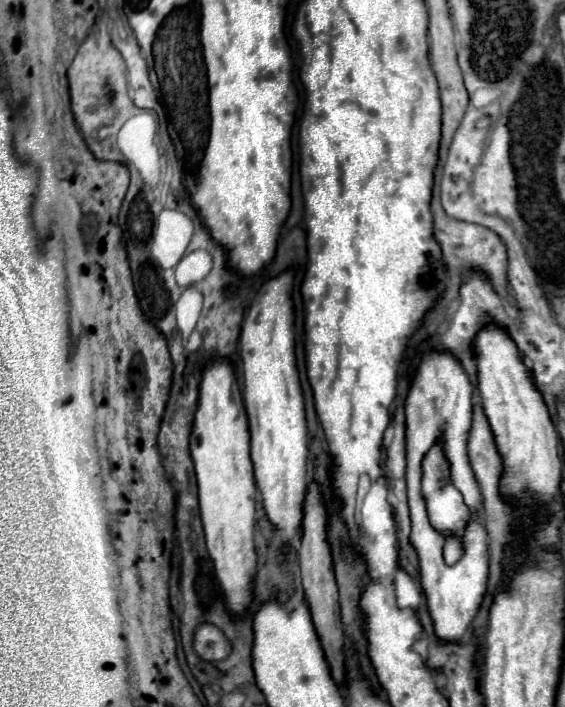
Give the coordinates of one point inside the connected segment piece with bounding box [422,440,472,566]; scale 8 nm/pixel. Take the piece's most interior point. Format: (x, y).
(448, 514)

